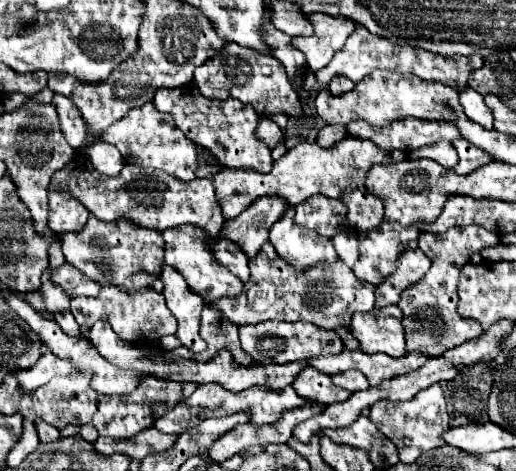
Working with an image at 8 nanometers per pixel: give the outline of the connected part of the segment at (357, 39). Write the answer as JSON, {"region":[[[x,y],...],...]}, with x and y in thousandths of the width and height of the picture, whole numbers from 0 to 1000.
{"region":[[[696,55],[688,64],[688,72],[680,72],[680,81],[672,81],[669,102],[649,115],[649,123],[618,153],[610,153],[610,166],[618,178],[634,183],[641,174],[645,161],[653,157],[669,157],[672,166],[680,166],[688,178],[700,174],[715,153],[738,144],[738,149],[758,149],[758,153],[797,153],[820,170],[851,170],[882,191],[897,191],[905,183],[905,166],[917,149],[936,140],[936,119],[932,115],[917,115],[917,119],[859,119],[859,115],[843,115],[843,110],[828,110],[804,98],[773,98],[762,93],[754,85],[746,85],[742,76],[719,72],[711,59]]]}

